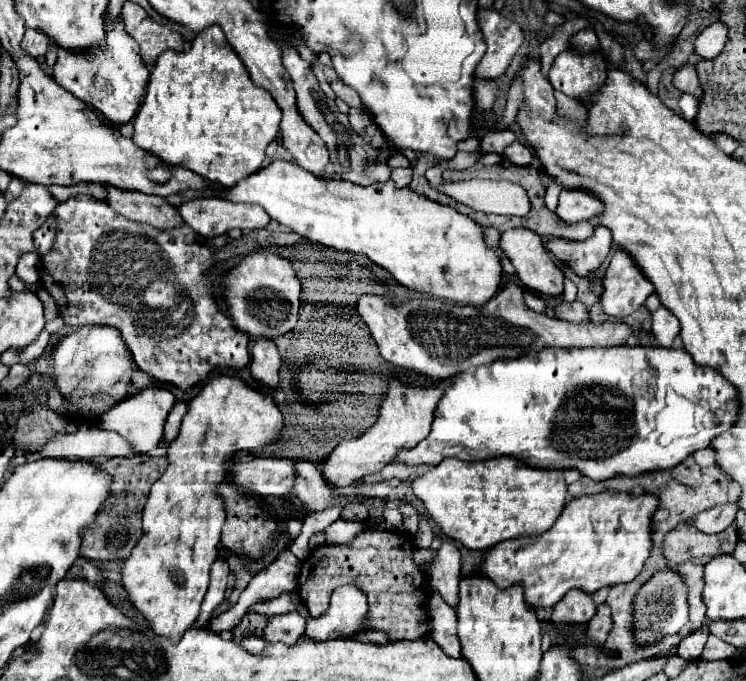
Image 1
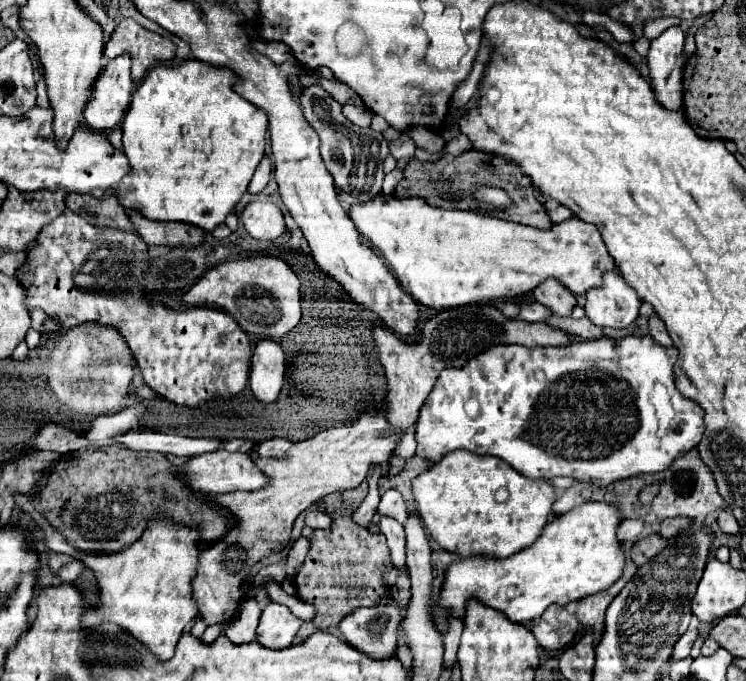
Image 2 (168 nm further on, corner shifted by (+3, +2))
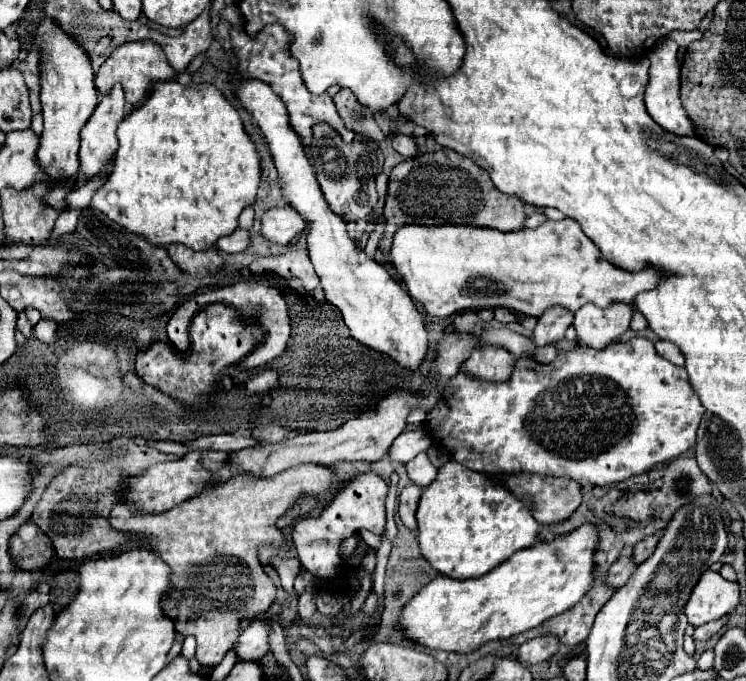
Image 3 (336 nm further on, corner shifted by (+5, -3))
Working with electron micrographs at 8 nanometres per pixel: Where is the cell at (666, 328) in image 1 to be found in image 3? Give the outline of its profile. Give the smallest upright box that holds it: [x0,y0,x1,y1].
[655,340,685,366]

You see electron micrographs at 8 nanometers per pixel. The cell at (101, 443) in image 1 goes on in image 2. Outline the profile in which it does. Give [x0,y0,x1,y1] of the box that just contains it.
[115,431,219,455]

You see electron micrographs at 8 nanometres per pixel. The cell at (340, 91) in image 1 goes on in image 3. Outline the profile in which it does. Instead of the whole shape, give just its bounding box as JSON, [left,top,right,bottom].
[333,90,385,140]

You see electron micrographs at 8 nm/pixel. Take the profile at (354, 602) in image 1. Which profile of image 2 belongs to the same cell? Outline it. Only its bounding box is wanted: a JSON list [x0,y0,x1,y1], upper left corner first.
[339,603,403,659]

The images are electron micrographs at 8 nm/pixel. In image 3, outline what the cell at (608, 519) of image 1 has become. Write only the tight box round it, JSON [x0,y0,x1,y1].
[397,526,597,654]

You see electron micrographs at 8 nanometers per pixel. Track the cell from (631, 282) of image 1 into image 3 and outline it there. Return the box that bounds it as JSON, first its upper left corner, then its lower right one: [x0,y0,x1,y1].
[573,302,633,350]

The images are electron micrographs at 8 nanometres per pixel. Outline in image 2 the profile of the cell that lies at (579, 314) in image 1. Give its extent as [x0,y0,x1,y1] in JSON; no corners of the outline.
[517,303,553,321]

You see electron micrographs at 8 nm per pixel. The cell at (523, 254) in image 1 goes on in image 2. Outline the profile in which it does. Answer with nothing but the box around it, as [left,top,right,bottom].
[531,277,577,317]

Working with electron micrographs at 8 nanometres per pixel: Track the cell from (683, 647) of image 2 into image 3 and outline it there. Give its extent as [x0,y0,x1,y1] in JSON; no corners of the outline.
[693,618,727,641]

